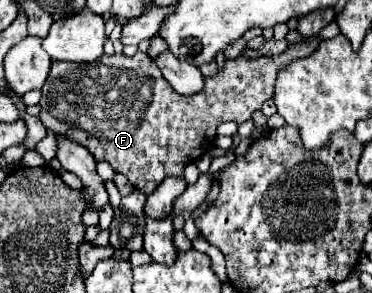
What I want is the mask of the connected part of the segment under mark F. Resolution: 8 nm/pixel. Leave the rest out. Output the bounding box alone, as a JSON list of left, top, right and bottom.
[39,38,319,194]

